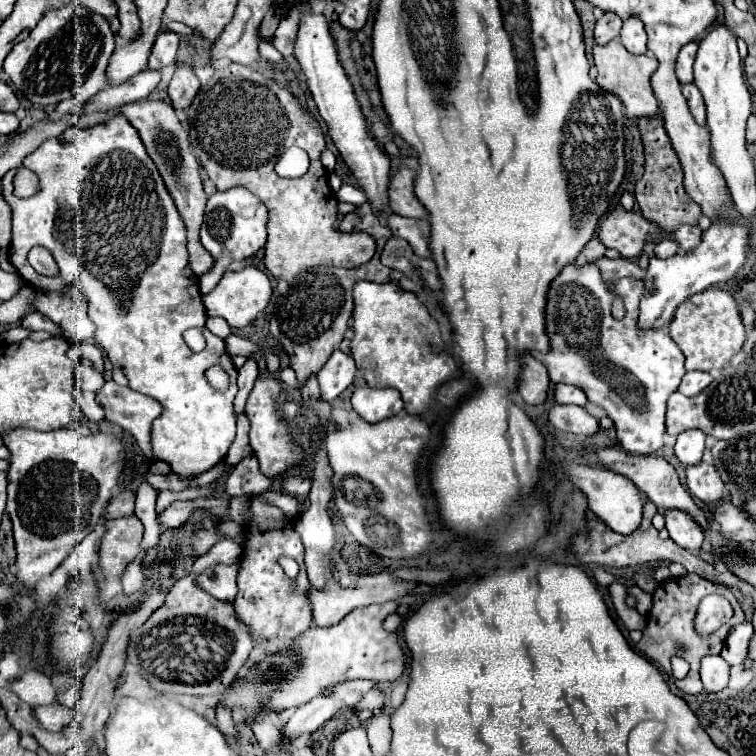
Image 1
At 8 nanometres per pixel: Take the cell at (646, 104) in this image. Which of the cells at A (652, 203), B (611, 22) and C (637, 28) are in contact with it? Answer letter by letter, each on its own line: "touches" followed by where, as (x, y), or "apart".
A: touches (648, 116)
B: touches (607, 43)
C: touches (628, 50)

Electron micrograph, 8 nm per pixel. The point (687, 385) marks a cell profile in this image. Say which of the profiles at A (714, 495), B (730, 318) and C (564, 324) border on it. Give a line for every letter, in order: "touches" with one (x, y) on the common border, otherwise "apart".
A: apart
B: touches (699, 370)
C: touches (680, 380)

